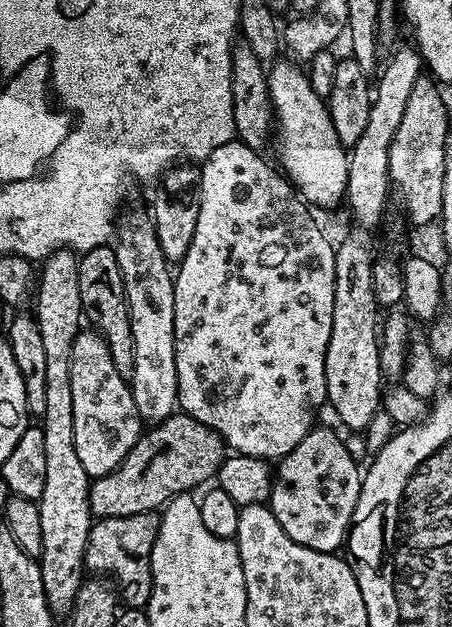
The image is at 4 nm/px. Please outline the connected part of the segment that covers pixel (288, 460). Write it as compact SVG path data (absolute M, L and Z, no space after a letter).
M314 427L304 435L290 454L277 462L276 480L270 486L268 504L276 515L280 527L284 527L288 539L304 547L312 547L312 551L338 553L341 545L343 548L348 541L350 520L360 499L363 476L360 465L348 455L343 438L339 435L337 437L330 429Z

